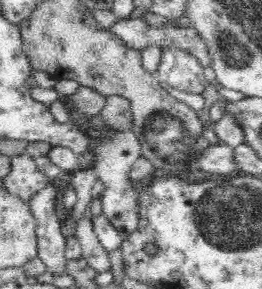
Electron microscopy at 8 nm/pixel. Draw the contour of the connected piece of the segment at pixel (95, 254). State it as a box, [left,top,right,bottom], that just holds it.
[75,217,112,272]

